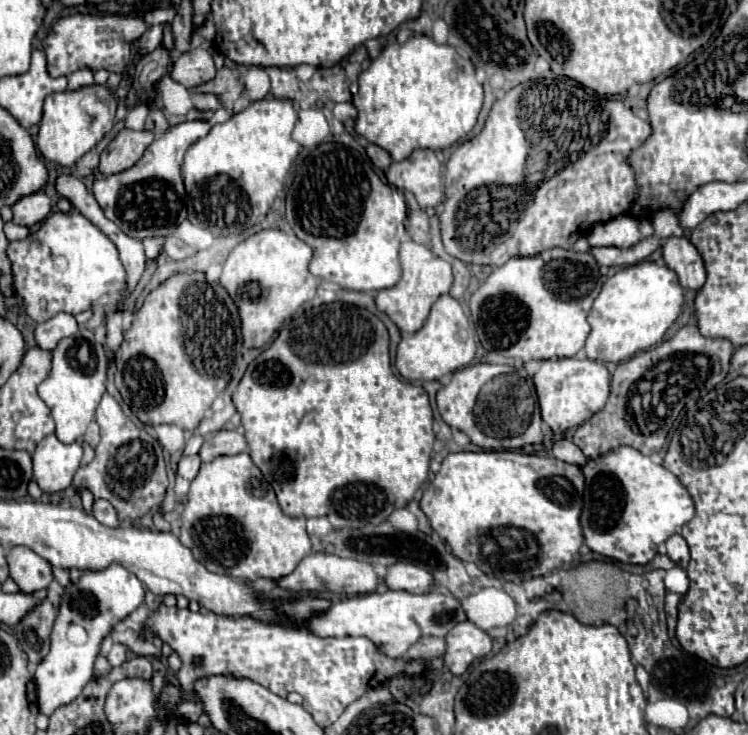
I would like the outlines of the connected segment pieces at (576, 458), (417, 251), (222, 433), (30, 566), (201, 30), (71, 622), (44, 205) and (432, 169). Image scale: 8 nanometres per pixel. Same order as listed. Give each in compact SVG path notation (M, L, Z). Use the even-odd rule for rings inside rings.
M559 440L553 444L553 450L551 454L557 458L557 460L563 460L567 464L575 464L575 466L583 466L587 462L587 456L581 452L579 446L575 446L573 442L569 440Z
M413 240L401 244L399 258L401 258L401 268L403 268L401 280L393 288L379 290L379 294L375 296L375 302L377 302L377 308L381 312L385 312L391 318L391 322L395 322L397 328L403 334L413 334L427 320L433 302L439 296L443 296L443 294L447 294L451 290L451 286L453 286L453 270L451 270L449 262L445 262L443 258L433 254L427 246L417 244Z
M219 430L203 442L199 456L203 462L211 462L217 456L233 456L245 450L247 450L247 444L245 444L243 434L235 430Z
M27 546L7 550L11 578L23 592L39 592L53 582L51 564Z
M207 19L203 26L197 28L193 34L191 48L197 48L203 41L213 41L216 36L216 29L211 21Z
M111 564L111 568L105 568L103 572L83 572L77 584L69 584L61 596L59 616L51 632L51 650L35 672L39 712L51 716L59 706L71 704L83 692L85 684L93 678L93 662L99 644L113 624L121 622L143 602L145 586L133 572L119 564Z
M43 190L23 196L13 206L13 222L21 226L33 226L47 218L49 214L49 198Z
M415 150L407 160L393 162L385 178L397 190L413 192L423 210L437 208L443 202L441 162L433 150Z

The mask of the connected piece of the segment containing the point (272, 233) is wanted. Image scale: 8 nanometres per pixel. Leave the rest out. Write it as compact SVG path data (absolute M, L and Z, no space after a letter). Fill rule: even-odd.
M261 230L241 242L225 260L221 284L235 300L243 322L243 344L247 348L265 346L293 316L293 312L315 296L321 280L309 272L313 250L295 234L281 230Z

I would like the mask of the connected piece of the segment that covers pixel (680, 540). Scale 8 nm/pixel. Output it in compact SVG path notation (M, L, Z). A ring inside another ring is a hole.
M681 534L669 536L669 540L665 542L665 548L667 548L667 556L679 568L687 568L687 564L689 564L689 548L687 548L687 542L685 542L685 538Z

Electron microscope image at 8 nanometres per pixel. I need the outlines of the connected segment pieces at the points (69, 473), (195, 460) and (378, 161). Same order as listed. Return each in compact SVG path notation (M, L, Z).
M55 434L43 438L33 454L33 476L47 494L65 490L79 470L83 446L79 442L63 444Z
M183 456L183 458L179 460L177 474L183 476L183 478L187 478L187 480L193 480L193 478L197 476L199 468L201 468L201 460L199 460L199 456Z
M369 144L369 146L367 146L367 156L369 156L371 162L373 162L377 168L381 168L381 170L385 170L385 168L391 164L391 156L389 156L383 148L379 148L379 146L375 146L375 144Z

